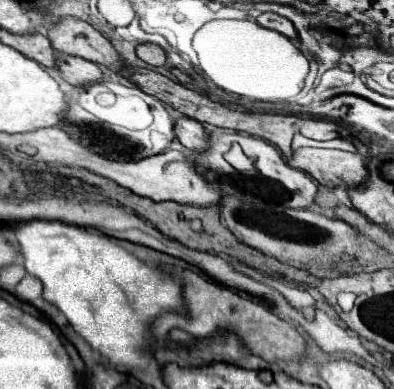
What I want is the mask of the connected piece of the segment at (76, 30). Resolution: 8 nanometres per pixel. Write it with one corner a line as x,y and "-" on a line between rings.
75,17
59,19
55,25
51,25
47,37
53,49
59,53
77,55
87,61
101,63
113,71
119,71
123,65
113,45
95,27
91,27
81,19

